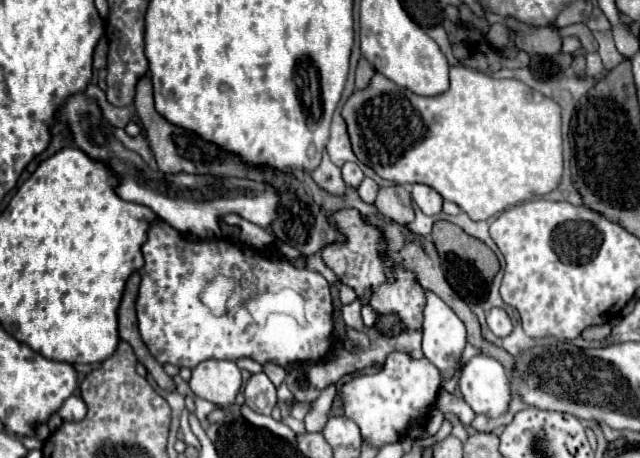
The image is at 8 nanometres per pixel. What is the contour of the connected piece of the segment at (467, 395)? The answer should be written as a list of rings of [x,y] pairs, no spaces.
[[[474,355],[460,369],[458,387],[462,399],[476,415],[498,417],[510,403],[510,381],[506,369],[490,355]]]

